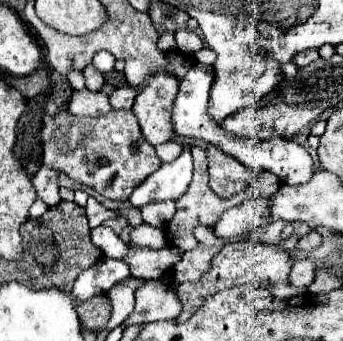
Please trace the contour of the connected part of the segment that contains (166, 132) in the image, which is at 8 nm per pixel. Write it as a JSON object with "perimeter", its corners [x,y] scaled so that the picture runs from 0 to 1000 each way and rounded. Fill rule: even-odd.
{"perimeter":[[[487,211],[440,223],[423,240],[423,252],[405,258],[388,328],[405,352],[423,411],[446,428],[481,422],[510,399],[499,323],[504,293],[516,282],[516,258],[522,258],[516,229]]]}

